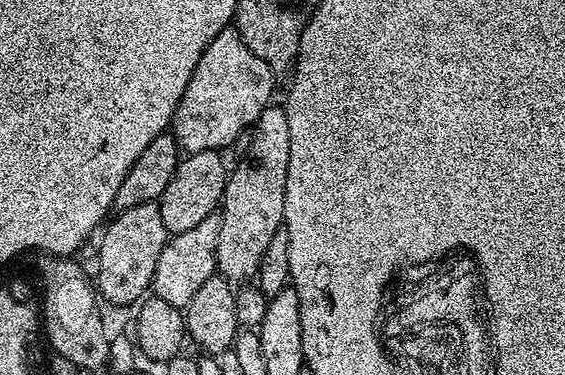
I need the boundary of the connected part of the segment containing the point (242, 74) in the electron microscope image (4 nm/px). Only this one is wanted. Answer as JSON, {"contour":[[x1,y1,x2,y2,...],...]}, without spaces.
{"contour":[[232,25,223,27,215,40,207,44,199,64,195,64,195,72,173,114,171,133,177,139,178,147,190,154,204,150,224,151,235,140,235,136,239,136,243,128,257,122,265,107,274,101,273,82,275,76,271,68,263,64,263,60,259,60,259,56,255,56,255,52,251,52,247,44,243,44,239,32]]}

